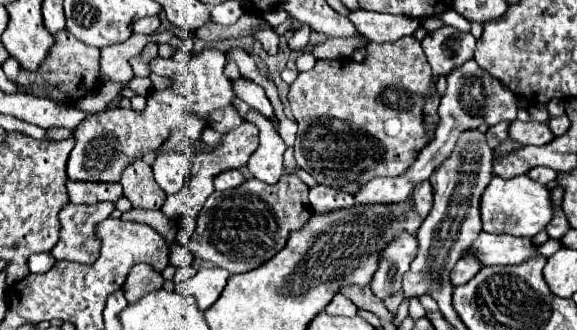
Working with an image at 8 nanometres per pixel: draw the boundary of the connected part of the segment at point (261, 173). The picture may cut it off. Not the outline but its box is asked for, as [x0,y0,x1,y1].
[245,109,285,183]

